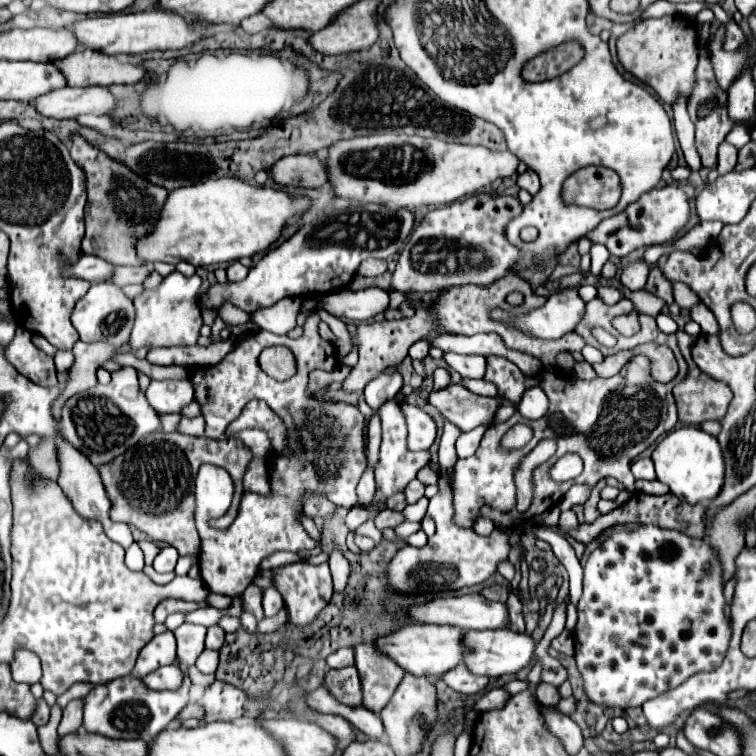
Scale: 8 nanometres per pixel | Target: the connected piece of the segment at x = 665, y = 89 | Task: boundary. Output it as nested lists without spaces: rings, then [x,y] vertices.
[[[682,16],[646,18],[622,34],[616,42],[616,56],[626,72],[648,84],[664,102],[672,104],[678,94],[690,96],[698,60],[694,26]]]

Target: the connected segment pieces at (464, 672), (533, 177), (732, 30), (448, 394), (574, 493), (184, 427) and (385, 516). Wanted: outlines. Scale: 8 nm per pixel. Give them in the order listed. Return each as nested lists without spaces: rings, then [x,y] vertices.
[[[458,664],[456,668],[442,674],[442,680],[460,694],[478,694],[486,688],[488,678],[484,676],[472,676],[464,664]]]
[[[526,170],[526,172],[522,172],[522,174],[518,174],[518,186],[520,188],[524,188],[524,190],[528,190],[532,196],[540,190],[540,182],[538,182],[538,174],[534,172],[534,170]]]
[[[734,20],[730,24],[726,24],[726,42],[724,42],[726,50],[738,50],[746,42],[750,42],[750,38]]]
[[[448,384],[442,390],[432,390],[426,402],[434,406],[454,426],[462,428],[462,432],[492,422],[498,410],[496,398],[476,396],[460,384]]]
[[[572,486],[568,490],[568,494],[558,502],[558,508],[560,510],[566,510],[566,508],[572,508],[576,504],[584,504],[590,496],[590,488],[584,488],[584,486]]]
[[[182,418],[178,424],[178,432],[188,436],[202,436],[204,420],[202,418]]]
[[[382,510],[382,514],[380,516],[376,516],[376,528],[378,530],[382,530],[382,528],[394,528],[396,524],[400,524],[404,518],[402,518],[402,514],[400,512],[396,512],[396,510]]]

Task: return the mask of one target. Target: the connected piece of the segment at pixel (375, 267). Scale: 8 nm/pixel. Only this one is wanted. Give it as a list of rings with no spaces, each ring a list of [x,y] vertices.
[[[366,260],[364,264],[360,264],[358,274],[360,276],[380,276],[386,272],[386,262],[384,260]]]

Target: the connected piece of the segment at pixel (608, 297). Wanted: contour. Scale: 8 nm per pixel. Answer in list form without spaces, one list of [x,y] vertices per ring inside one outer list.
[[[600,284],[600,286],[598,286],[598,298],[600,298],[604,304],[616,304],[616,302],[622,298],[622,294],[620,294],[620,290],[614,288],[614,286]]]

